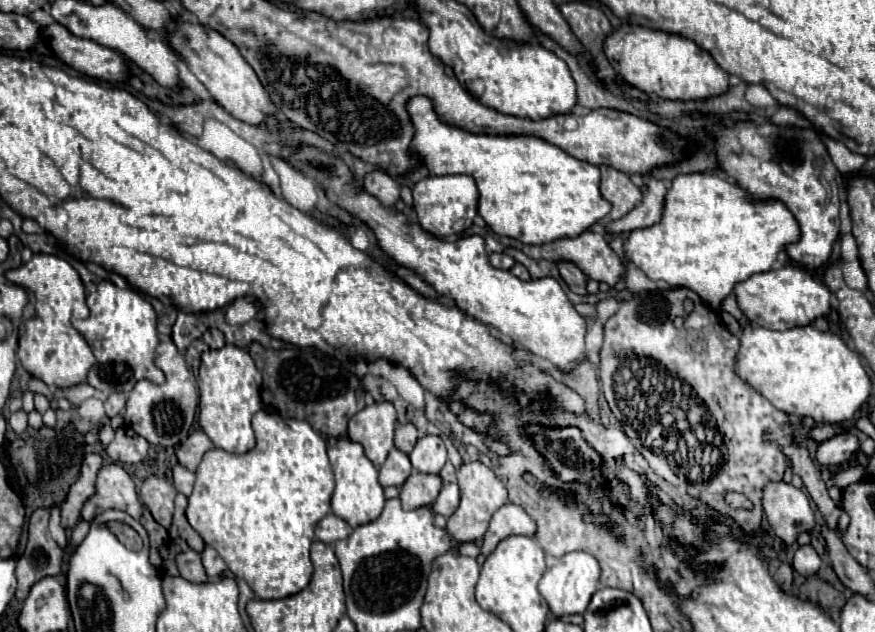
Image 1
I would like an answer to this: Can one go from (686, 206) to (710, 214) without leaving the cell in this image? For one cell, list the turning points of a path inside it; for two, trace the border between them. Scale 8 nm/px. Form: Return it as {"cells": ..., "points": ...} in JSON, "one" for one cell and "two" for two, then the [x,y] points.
{"cells":"one","points":[[698,210]]}

